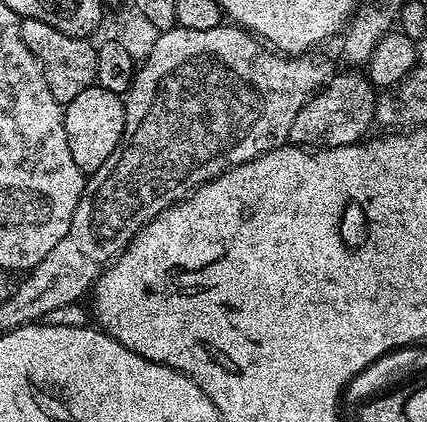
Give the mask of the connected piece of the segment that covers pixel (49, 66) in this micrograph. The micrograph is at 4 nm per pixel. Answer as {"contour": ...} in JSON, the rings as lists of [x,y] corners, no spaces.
{"contour":[[[23,19],[19,24],[21,41],[33,53],[33,57],[43,69],[43,76],[49,85],[49,93],[57,97],[57,101],[66,105],[77,97],[77,93],[85,93],[85,89],[97,83],[97,47],[90,38],[78,39],[69,33],[61,33],[61,29],[53,29],[53,25],[45,25],[45,21]]]}

